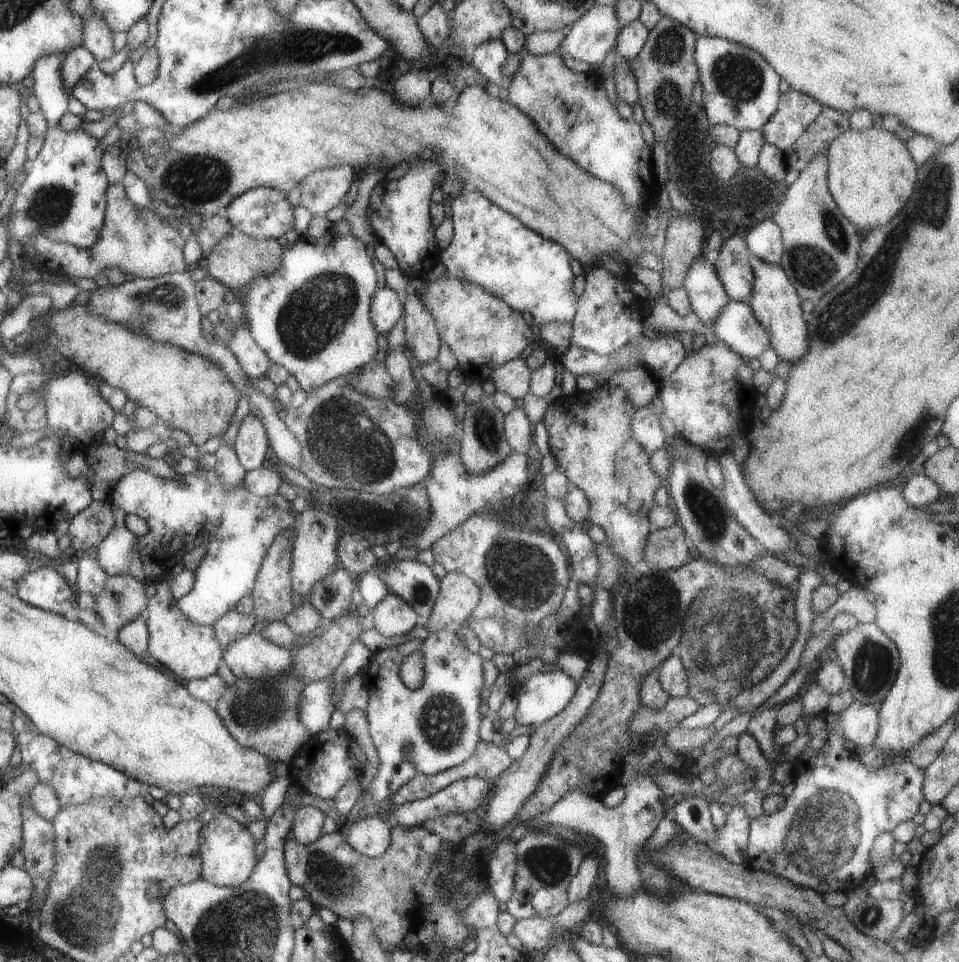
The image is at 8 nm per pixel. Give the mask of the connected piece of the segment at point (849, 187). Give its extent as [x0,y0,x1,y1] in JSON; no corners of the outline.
[825,128,917,230]

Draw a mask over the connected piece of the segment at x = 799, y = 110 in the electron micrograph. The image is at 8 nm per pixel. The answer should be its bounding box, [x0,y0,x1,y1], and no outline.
[760,89,823,153]

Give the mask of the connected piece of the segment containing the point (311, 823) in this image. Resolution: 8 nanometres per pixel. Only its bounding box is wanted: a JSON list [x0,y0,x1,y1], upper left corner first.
[289,806,324,846]

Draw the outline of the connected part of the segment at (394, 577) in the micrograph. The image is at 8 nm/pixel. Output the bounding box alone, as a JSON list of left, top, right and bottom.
[374,555,440,619]

